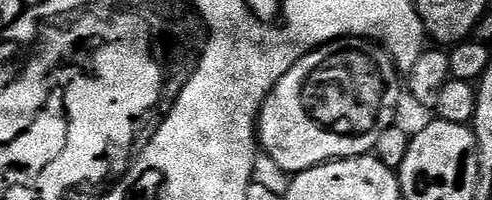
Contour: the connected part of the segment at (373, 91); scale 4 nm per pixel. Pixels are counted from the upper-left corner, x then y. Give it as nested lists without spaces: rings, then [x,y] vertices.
[[[364,38],[334,40],[312,52],[291,66],[261,106],[259,117],[259,144],[273,159],[277,168],[288,174],[306,172],[331,160],[349,160],[353,156],[367,156],[376,149],[379,134],[394,127],[397,103],[403,94],[403,84],[397,81],[399,69],[393,57],[380,44]]]

